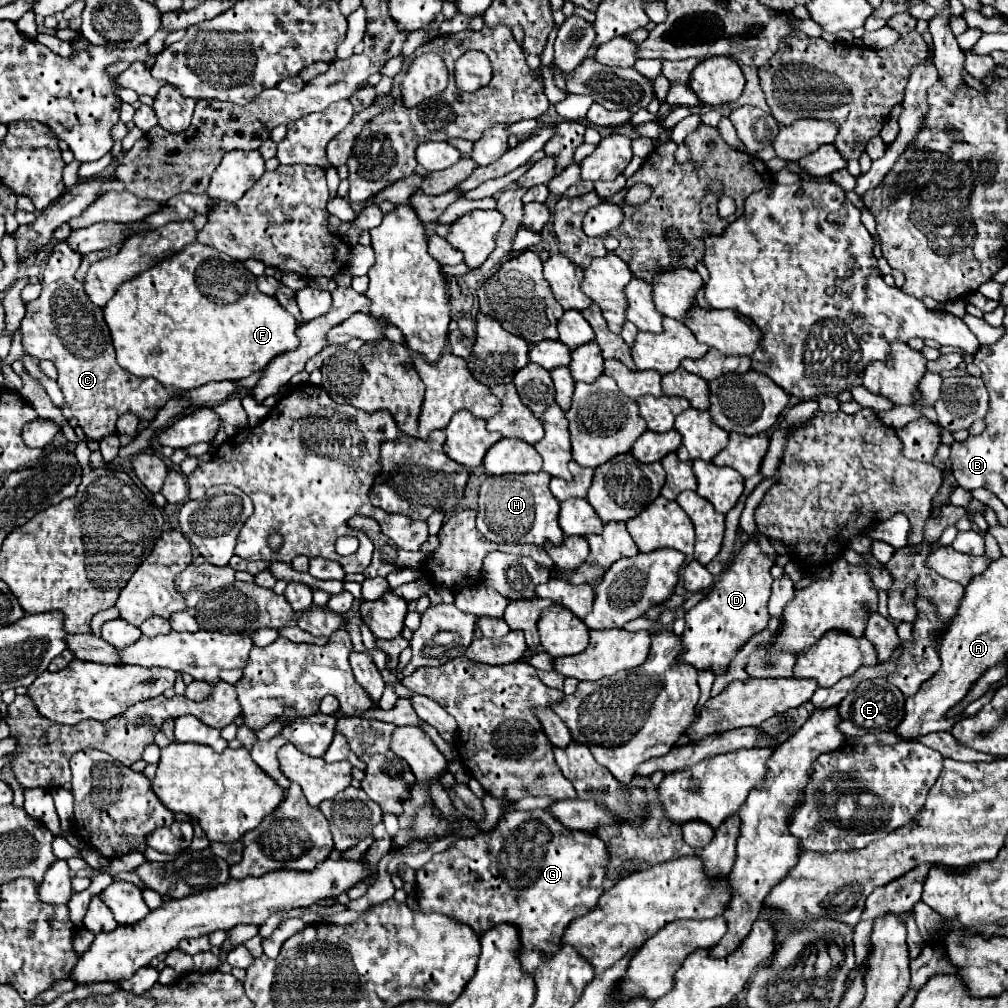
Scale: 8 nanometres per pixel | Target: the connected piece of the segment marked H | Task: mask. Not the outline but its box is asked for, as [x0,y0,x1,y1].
[477,472,563,546]

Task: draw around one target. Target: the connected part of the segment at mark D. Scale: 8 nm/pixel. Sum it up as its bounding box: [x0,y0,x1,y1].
[681,532,777,676]

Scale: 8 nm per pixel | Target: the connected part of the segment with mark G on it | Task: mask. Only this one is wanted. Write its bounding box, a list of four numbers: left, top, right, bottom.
[415,810,607,972]

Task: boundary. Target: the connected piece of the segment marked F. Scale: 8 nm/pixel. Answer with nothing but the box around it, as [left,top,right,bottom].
[103,244,297,388]

